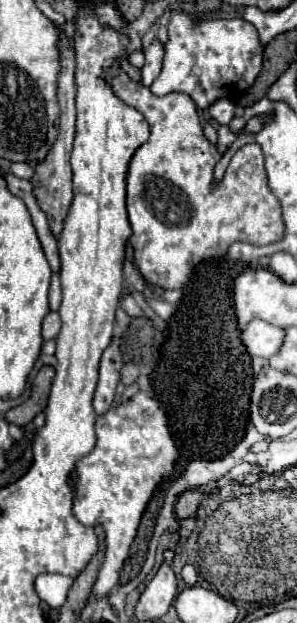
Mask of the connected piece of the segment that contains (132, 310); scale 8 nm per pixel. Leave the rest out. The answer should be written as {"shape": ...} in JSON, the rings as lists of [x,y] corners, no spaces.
{"shape":[[[125,296],[125,300],[121,302],[121,306],[123,306],[123,310],[125,310],[131,318],[139,318],[139,316],[143,316],[143,310],[139,308],[139,304],[135,302],[133,296]]]}

